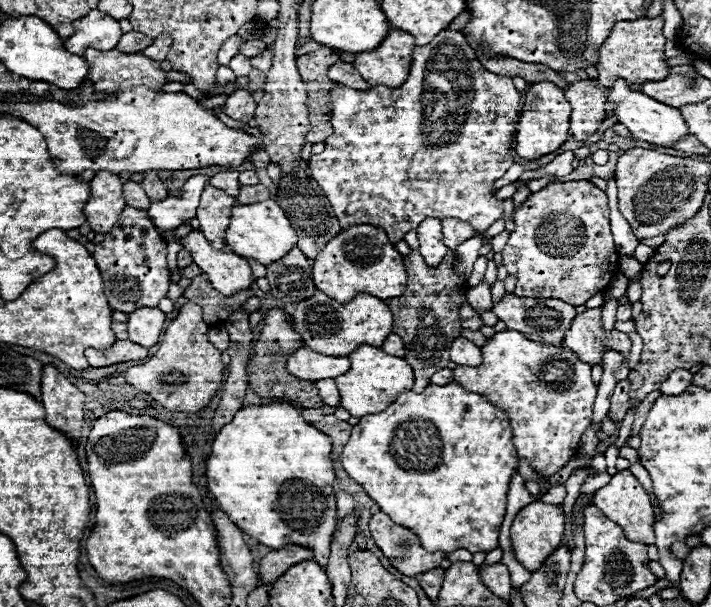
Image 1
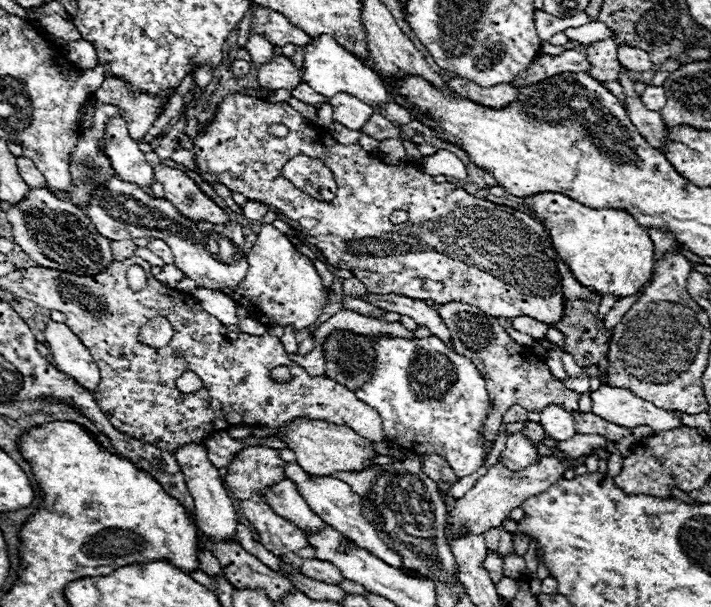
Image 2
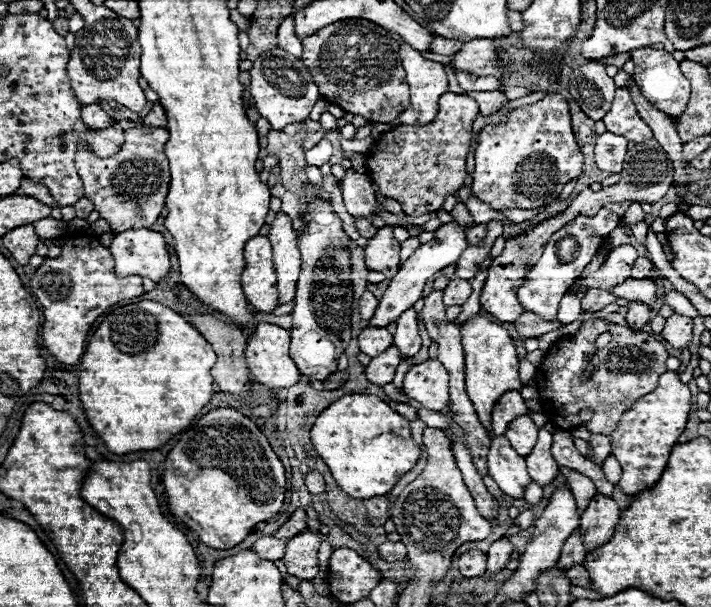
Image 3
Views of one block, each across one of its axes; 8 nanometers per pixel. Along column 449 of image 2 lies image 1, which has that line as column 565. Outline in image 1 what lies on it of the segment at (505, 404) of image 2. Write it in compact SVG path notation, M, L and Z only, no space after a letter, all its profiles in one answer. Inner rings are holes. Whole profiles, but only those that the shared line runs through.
M504 294L500 302L494 302L492 312L506 322L510 330L518 330L530 340L544 342L544 344L562 344L564 332L568 330L570 322L576 316L576 310L572 304L564 304L562 300L532 300L532 298L520 298L514 294Z

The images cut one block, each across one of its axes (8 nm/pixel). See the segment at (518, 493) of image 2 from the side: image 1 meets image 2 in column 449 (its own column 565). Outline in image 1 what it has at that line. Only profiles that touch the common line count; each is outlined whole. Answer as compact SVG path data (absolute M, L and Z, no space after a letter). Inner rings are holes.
M532 502L528 506L524 506L510 528L510 538L512 538L512 548L514 548L514 556L516 560L530 572L534 572L536 568L540 568L540 564L546 560L546 556L560 546L562 538L564 538L564 510L558 504L542 504L542 502Z

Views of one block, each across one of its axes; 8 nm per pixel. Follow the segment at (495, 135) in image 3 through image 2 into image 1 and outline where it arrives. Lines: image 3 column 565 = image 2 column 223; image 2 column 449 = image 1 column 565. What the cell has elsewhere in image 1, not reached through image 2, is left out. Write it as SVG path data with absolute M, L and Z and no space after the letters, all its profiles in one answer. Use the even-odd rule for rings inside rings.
M588 180L576 182L554 182L542 188L540 192L532 192L516 210L514 210L516 230L510 234L502 250L502 264L508 274L516 276L516 296L526 298L556 298L564 300L572 306L586 304L594 294L604 292L610 280L614 278L618 264L618 250L614 246L614 238L610 232L610 208L606 192L594 186Z

